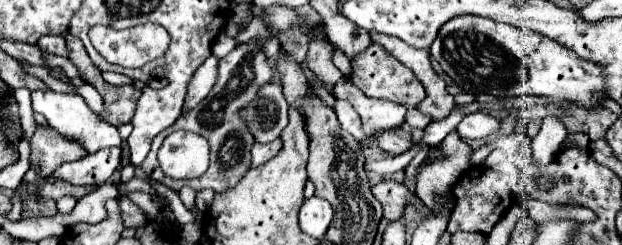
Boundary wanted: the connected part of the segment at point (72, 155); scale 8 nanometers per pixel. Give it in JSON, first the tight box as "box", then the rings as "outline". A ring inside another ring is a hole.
{"box":[31,128,87,176],"outline":[[[39,128],[31,138],[31,164],[41,168],[41,176],[51,176],[59,164],[79,160],[85,154],[87,152],[79,144],[53,134],[53,128]]]}

